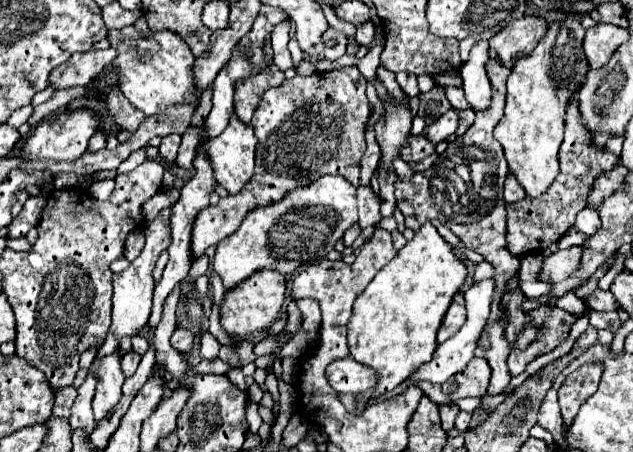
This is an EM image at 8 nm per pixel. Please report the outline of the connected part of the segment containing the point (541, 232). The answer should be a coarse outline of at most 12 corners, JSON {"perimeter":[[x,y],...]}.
{"perimeter":[[569,100],[561,172],[545,196],[507,204],[507,248],[545,250],[575,224],[617,158],[593,148]]}

